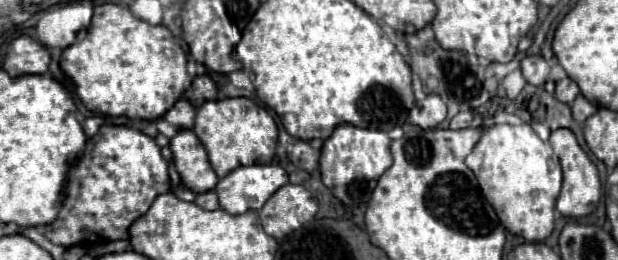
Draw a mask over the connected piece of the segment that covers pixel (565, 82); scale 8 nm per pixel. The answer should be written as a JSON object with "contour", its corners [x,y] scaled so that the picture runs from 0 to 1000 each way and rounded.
{"contour":[[[911,300],[901,315],[898,338],[898,377],[908,385],[911,400],[924,400],[930,385],[930,369],[937,362],[937,331],[924,308],[924,300]]]}

